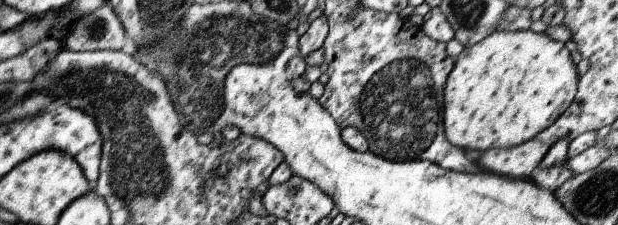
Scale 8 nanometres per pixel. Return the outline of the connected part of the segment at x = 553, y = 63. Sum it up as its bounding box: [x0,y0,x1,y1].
[443,29,580,152]

